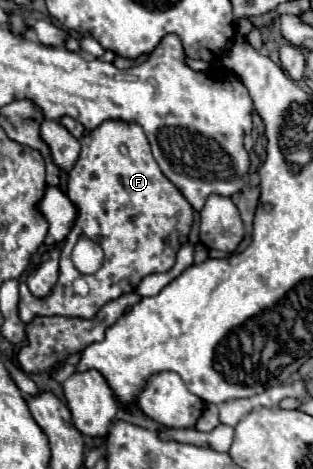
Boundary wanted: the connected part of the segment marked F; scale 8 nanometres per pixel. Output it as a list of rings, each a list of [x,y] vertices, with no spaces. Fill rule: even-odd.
[[[108,120],[86,132],[80,144],[82,150],[68,174],[66,186],[68,198],[78,206],[78,218],[60,252],[60,278],[44,298],[34,298],[28,286],[20,284],[20,318],[24,322],[30,322],[34,314],[94,318],[106,302],[134,292],[144,276],[168,272],[174,266],[176,252],[188,240],[194,210],[152,158],[142,126]],[[80,236],[94,240],[104,250],[104,264],[96,274],[84,276],[74,270],[70,252]],[[76,278],[88,284],[86,296],[74,292],[72,282]]]

